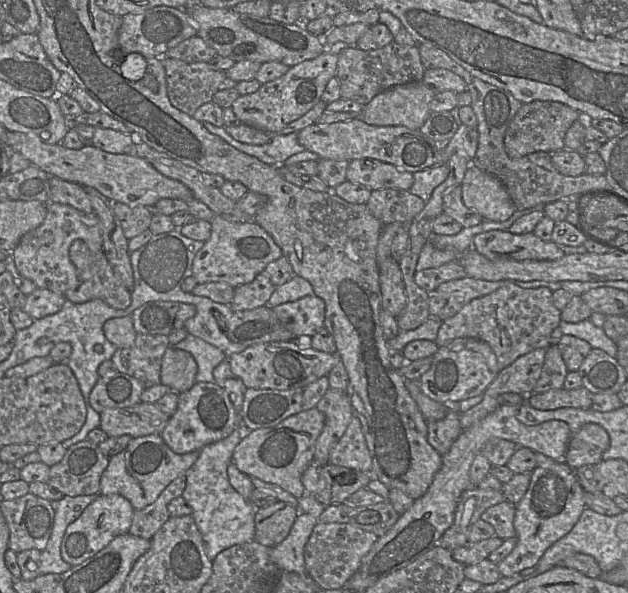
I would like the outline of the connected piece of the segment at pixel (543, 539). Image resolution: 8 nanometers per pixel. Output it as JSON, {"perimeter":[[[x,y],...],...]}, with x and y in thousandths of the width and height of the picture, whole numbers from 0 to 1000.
{"perimeter":[[[885,777],[871,789],[854,788],[847,794],[844,818],[831,843],[822,850],[818,890],[823,917],[793,951],[799,973],[815,973],[850,956],[874,922],[909,895],[933,857],[930,831],[916,793],[898,777]]]}

